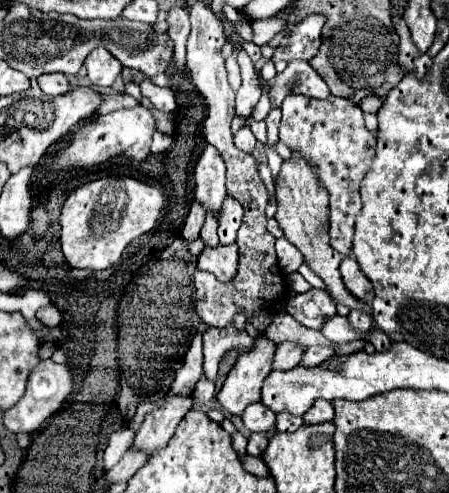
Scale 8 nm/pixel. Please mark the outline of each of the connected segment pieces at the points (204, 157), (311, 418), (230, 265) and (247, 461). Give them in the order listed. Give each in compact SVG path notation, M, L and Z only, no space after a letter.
M206 144L194 168L194 182L196 182L194 196L196 196L196 202L202 204L206 214L212 212L216 220L220 220L222 202L228 196L224 180L226 180L226 166L222 164L218 150Z
M318 400L304 416L304 424L320 424L320 422L328 422L334 418L334 408L330 402L326 400Z
M218 246L218 248L204 248L198 258L198 268L214 274L220 282L230 282L236 276L238 266L238 246Z
M244 456L242 458L242 464L246 468L246 472L250 472L252 476L268 476L268 468L266 464L262 462L262 458L254 458L254 456Z

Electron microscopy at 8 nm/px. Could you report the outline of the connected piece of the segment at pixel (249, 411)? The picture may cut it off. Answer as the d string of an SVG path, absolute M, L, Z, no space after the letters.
M256 402L244 410L242 422L250 432L270 432L276 426L276 414L270 412L270 408L266 408L262 402Z

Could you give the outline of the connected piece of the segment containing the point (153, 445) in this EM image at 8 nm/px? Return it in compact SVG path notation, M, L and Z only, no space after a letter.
M192 394L174 396L166 400L158 410L146 414L144 424L140 426L140 432L136 434L134 448L146 448L146 452L150 454L154 450L164 448L168 440L172 438L180 420L192 410L192 406L194 406Z

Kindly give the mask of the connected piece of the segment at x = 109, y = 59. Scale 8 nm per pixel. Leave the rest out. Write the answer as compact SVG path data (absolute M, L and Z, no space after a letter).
M94 48L94 52L90 52L90 56L86 58L84 66L88 70L90 82L102 88L110 88L122 72L122 64L118 64L118 60L114 60L114 56L106 52L106 48Z

